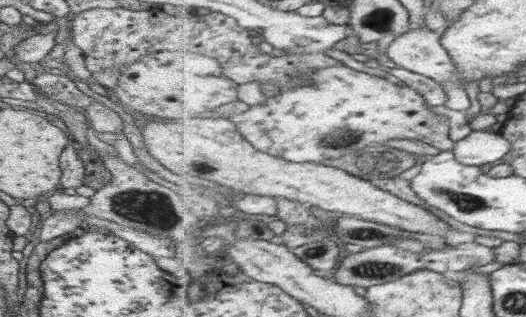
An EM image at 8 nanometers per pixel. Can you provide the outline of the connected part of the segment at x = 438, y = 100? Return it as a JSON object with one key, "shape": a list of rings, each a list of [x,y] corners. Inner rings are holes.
{"shape":[[[402,67],[385,70],[383,73],[391,73],[397,79],[401,80],[404,85],[411,86],[413,90],[419,91],[431,106],[443,107],[443,104],[449,100],[447,92],[438,81],[432,80],[427,76],[411,72]]]}

